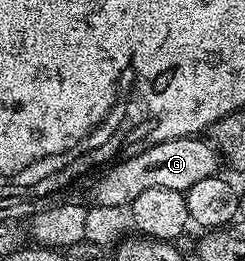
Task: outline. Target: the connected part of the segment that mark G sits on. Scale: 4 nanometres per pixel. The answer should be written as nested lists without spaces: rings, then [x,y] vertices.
[[[202,137],[150,143],[143,151],[138,151],[127,159],[121,159],[119,158],[117,162],[103,170],[100,185],[92,198],[93,202],[103,209],[125,208],[147,189],[176,189],[184,193],[192,189],[192,185],[204,181],[204,177],[212,177],[220,171],[218,168],[220,156],[217,147],[213,142]]]

